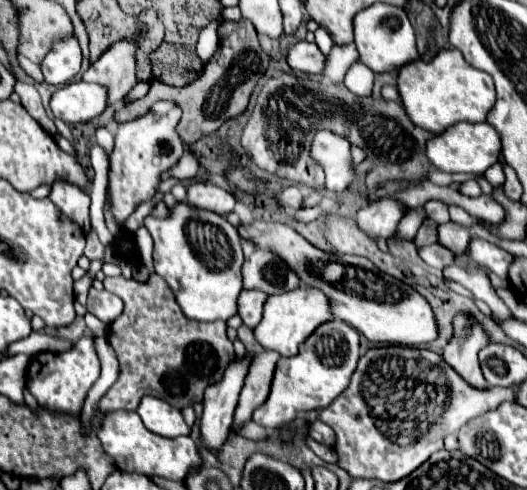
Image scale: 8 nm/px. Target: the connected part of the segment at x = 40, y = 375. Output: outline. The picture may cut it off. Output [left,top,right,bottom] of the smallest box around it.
[26,338,100,416]

